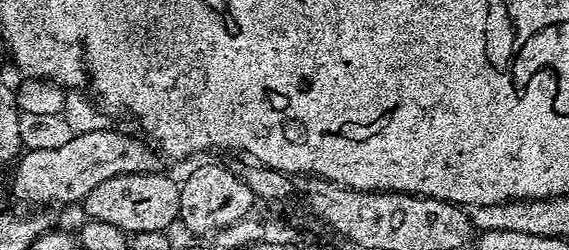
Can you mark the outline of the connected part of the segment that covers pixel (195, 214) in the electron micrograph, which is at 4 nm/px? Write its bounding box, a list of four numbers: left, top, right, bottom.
[178,162,257,234]

